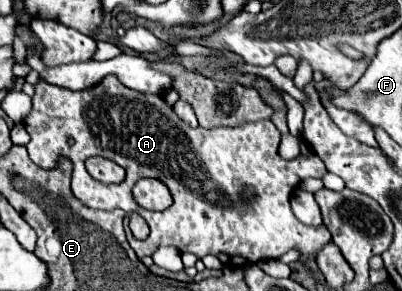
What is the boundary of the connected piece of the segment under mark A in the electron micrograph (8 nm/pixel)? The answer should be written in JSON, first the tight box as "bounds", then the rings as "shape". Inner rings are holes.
{"bounds":[24,76,332,266],"shape":[[[106,76],[106,78],[104,78],[102,82],[98,82],[96,86],[86,88],[86,90],[78,90],[78,92],[72,92],[72,90],[68,90],[68,88],[62,88],[62,86],[48,84],[46,80],[40,78],[38,84],[36,84],[36,94],[32,96],[32,104],[34,104],[34,108],[32,108],[32,112],[30,112],[30,114],[26,116],[26,120],[24,120],[24,128],[26,128],[26,132],[30,134],[30,142],[26,144],[30,160],[32,160],[34,164],[38,164],[40,168],[54,168],[54,166],[56,166],[56,158],[58,158],[58,156],[66,156],[66,158],[70,158],[72,164],[74,164],[74,172],[72,172],[72,192],[74,192],[74,196],[76,196],[80,202],[84,202],[84,204],[86,204],[88,208],[92,208],[92,210],[116,210],[116,208],[120,208],[120,210],[124,210],[124,212],[132,212],[132,210],[140,212],[142,218],[144,218],[144,220],[148,222],[148,226],[150,226],[150,236],[148,236],[146,240],[136,240],[136,238],[132,236],[130,228],[128,228],[128,220],[124,220],[124,228],[126,228],[128,242],[130,242],[130,246],[134,248],[134,252],[136,252],[140,258],[152,256],[160,246],[172,246],[172,248],[176,248],[176,250],[180,250],[180,252],[190,252],[190,254],[194,254],[194,256],[198,256],[198,258],[204,258],[206,254],[214,254],[214,256],[220,258],[222,264],[228,264],[228,262],[230,262],[230,266],[244,266],[244,264],[256,264],[256,262],[266,260],[266,258],[278,258],[278,256],[286,254],[288,250],[294,250],[294,248],[296,248],[302,258],[306,258],[308,262],[312,262],[312,260],[316,260],[316,256],[318,256],[318,252],[322,250],[322,246],[326,246],[326,244],[332,240],[332,238],[330,238],[330,232],[326,230],[324,224],[322,224],[322,226],[306,226],[306,224],[302,224],[302,222],[292,214],[292,208],[290,208],[290,194],[292,194],[292,190],[300,184],[302,178],[322,178],[324,172],[326,172],[324,162],[322,162],[316,154],[312,154],[310,158],[308,158],[308,156],[298,156],[298,158],[294,158],[294,160],[282,160],[282,158],[278,156],[280,132],[276,130],[276,126],[274,126],[270,120],[246,124],[246,126],[240,126],[240,128],[190,128],[188,124],[184,124],[184,122],[174,114],[174,110],[172,110],[170,106],[166,106],[166,102],[164,102],[162,96],[150,96],[150,94],[142,94],[142,92],[130,90],[130,88],[126,88],[116,76]],[[68,136],[74,138],[74,144],[68,144],[68,140],[64,140],[64,138],[68,138]],[[90,156],[106,156],[108,160],[114,160],[116,164],[120,164],[120,166],[126,170],[126,180],[120,182],[120,184],[108,184],[108,186],[106,186],[106,184],[96,184],[96,180],[94,180],[94,178],[86,172],[86,168],[84,168],[84,162],[86,162],[86,158],[90,158]],[[140,178],[158,178],[158,180],[162,180],[162,182],[170,188],[172,198],[174,198],[174,204],[172,204],[170,208],[162,210],[162,212],[154,212],[154,210],[146,210],[146,208],[138,206],[138,202],[136,202],[134,196],[132,196],[132,188],[134,188],[134,184],[136,184]]]}

